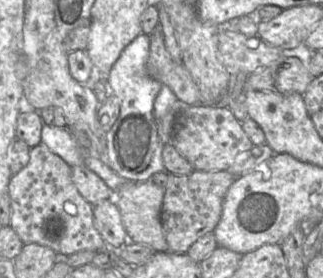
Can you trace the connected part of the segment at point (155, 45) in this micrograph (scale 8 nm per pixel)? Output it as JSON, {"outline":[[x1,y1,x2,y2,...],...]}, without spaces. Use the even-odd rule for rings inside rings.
{"outline":[[159,24,150,35,150,53,146,66,149,75,168,86,177,100,187,106,203,105,200,91,189,72,183,64,176,64,166,50]]}

